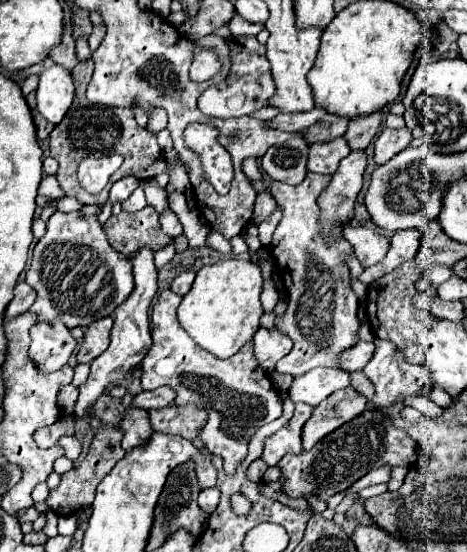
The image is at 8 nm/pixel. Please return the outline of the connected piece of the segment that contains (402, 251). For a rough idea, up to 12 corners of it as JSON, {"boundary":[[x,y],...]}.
{"boundary":[[420,231],[394,233],[386,257],[360,273],[370,285],[416,257]]}

